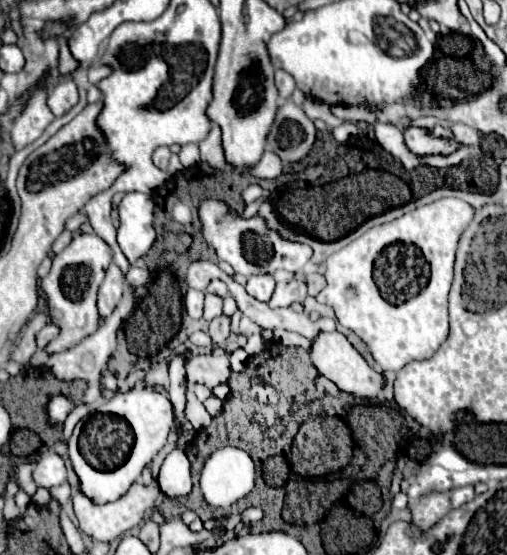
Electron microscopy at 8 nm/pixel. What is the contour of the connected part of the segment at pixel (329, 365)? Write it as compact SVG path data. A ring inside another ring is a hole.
M319 331L309 347L311 353L311 361L315 365L315 369L327 377L329 381L333 381L341 391L363 397L363 399L377 399L381 389L383 389L383 379L381 373L377 373L373 367L369 367L369 363L359 355L359 351L347 341L347 337L339 331L333 333L325 333Z

